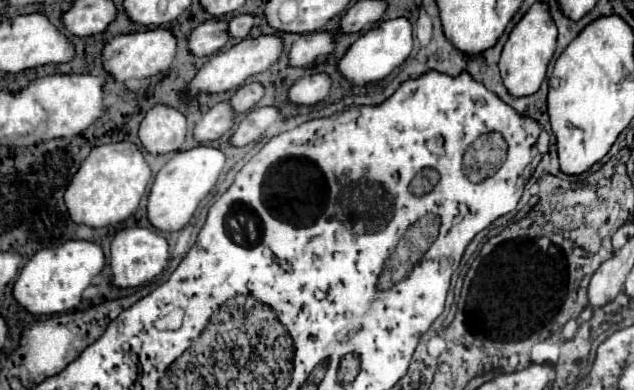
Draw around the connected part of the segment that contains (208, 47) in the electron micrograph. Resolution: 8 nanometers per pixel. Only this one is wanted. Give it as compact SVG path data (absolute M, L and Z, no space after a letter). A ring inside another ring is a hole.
M205 21L191 31L187 49L195 57L207 57L217 53L229 41L227 21Z

